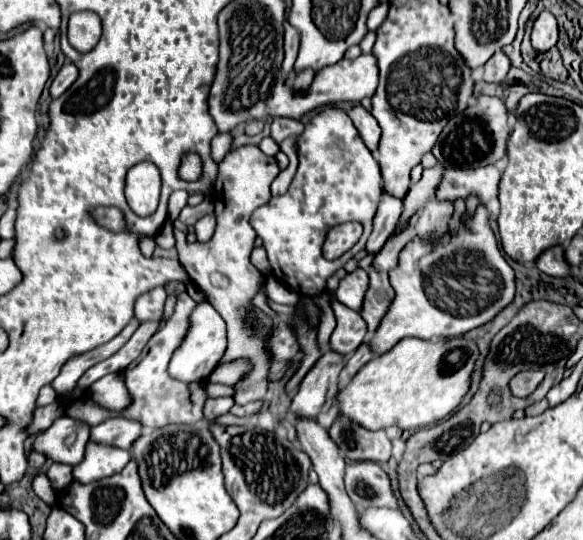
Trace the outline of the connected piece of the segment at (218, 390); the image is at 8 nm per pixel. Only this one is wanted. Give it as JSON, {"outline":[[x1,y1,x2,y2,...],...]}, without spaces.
{"outline":[[207,382,204,385,204,390,208,395,208,397,210,398,217,398,217,397,224,397,224,396,231,397,234,394,234,389,231,386,211,383,211,382]]}

